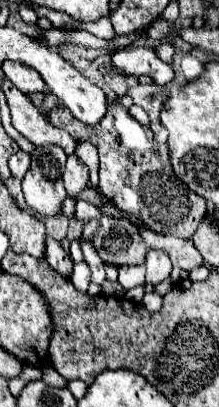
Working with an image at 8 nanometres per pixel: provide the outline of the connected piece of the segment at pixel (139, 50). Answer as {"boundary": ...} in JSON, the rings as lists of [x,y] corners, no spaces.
{"boundary":[[[144,45],[144,47],[130,47],[122,49],[112,55],[112,65],[122,71],[124,75],[130,77],[140,77],[148,75],[154,79],[158,85],[168,85],[174,79],[172,67],[166,65],[154,51],[154,47]]]}

